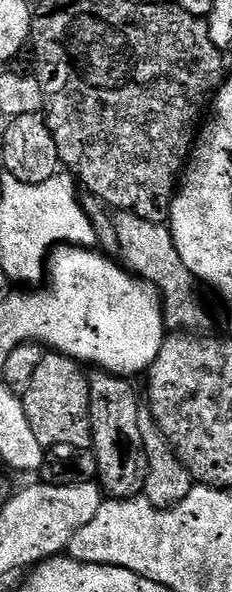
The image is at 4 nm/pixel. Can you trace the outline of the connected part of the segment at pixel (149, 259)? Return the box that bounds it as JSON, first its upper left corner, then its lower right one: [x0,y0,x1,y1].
[115,216,210,334]

